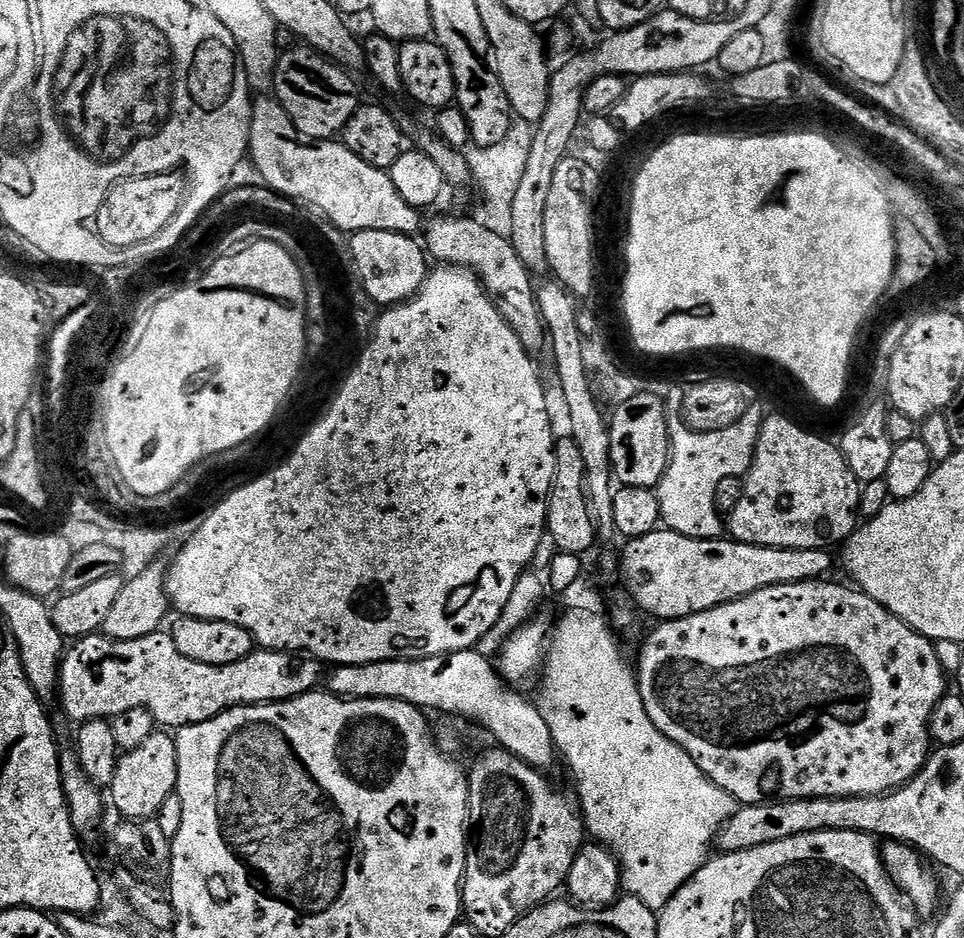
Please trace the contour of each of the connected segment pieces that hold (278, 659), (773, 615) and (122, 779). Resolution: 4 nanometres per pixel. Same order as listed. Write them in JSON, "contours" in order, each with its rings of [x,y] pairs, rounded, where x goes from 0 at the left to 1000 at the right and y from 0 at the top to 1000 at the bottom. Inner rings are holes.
{"contours":[[[[170,672],[157,674],[147,680],[139,680],[138,682],[115,682],[113,678],[96,676],[94,678],[84,678],[76,687],[79,688],[77,688],[76,691],[74,688],[74,690],[67,694],[66,704],[62,708],[60,751],[63,751],[63,753],[66,754],[67,761],[71,762],[73,767],[79,768],[78,770],[112,768],[122,761],[131,761],[131,757],[150,755],[151,757],[156,757],[156,761],[162,767],[163,773],[165,773],[167,777],[186,778],[193,774],[197,774],[198,772],[214,770],[218,765],[222,765],[234,757],[246,755],[252,751],[285,751],[288,746],[304,746],[306,742],[312,742],[318,738],[331,735],[338,721],[338,712],[333,705],[325,704],[323,699],[316,699],[310,695],[285,695],[283,691],[270,691],[269,693],[262,693],[255,701],[251,701],[251,706],[239,706],[239,710],[214,710],[214,706],[201,706],[201,701],[193,701],[189,698],[185,693],[185,689],[180,689],[177,677]]],[[[852,616],[850,618],[833,618],[832,620],[820,620],[818,623],[808,623],[807,625],[795,625],[790,629],[782,629],[782,633],[774,633],[761,642],[746,644],[744,648],[738,648],[731,652],[725,652],[712,659],[702,661],[691,661],[682,664],[680,671],[672,678],[672,683],[668,687],[668,692],[664,695],[664,712],[662,708],[662,724],[664,726],[664,739],[666,748],[670,753],[670,761],[674,761],[674,770],[695,787],[695,791],[703,791],[720,812],[728,821],[728,825],[735,827],[741,835],[749,838],[769,858],[773,857],[796,857],[803,853],[832,853],[836,851],[869,851],[870,849],[916,849],[918,844],[925,844],[928,840],[935,840],[938,836],[944,835],[947,829],[954,826],[963,812],[965,803],[969,797],[969,790],[965,779],[967,762],[978,743],[981,741],[979,735],[979,708],[975,705],[975,699],[971,696],[972,688],[968,683],[962,682],[955,674],[948,673],[939,661],[923,655],[919,646],[907,642],[898,632],[889,629],[887,626],[876,623],[862,623],[862,617]]],[[[160,779],[156,783],[156,787],[151,787],[151,791],[147,791],[147,795],[126,805],[114,837],[114,843],[116,843],[116,853],[114,849],[115,860],[117,857],[126,866],[123,869],[131,874],[159,873],[168,859],[168,855],[172,855],[172,851],[176,851],[182,845],[184,829],[185,804],[183,803],[183,790],[173,779]]]]}

